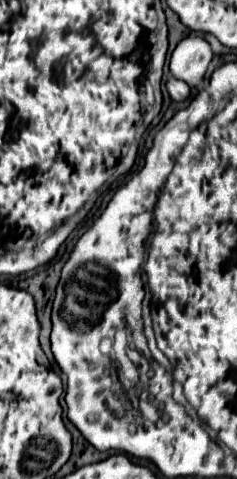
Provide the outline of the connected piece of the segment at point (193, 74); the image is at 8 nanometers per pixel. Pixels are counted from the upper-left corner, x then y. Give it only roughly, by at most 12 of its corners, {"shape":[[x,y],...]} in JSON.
{"shape":[[184,38],[170,58],[174,78],[198,86],[212,60],[204,38]]}

